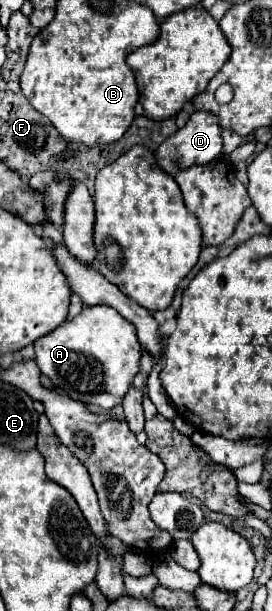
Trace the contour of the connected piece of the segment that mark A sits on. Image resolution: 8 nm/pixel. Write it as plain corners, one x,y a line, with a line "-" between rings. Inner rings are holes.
95,305
83,307
79,315
63,321
55,331
39,337
35,343
35,363
55,387
71,391
71,399
113,409
123,401
133,377
139,373
141,345
135,327
115,309

